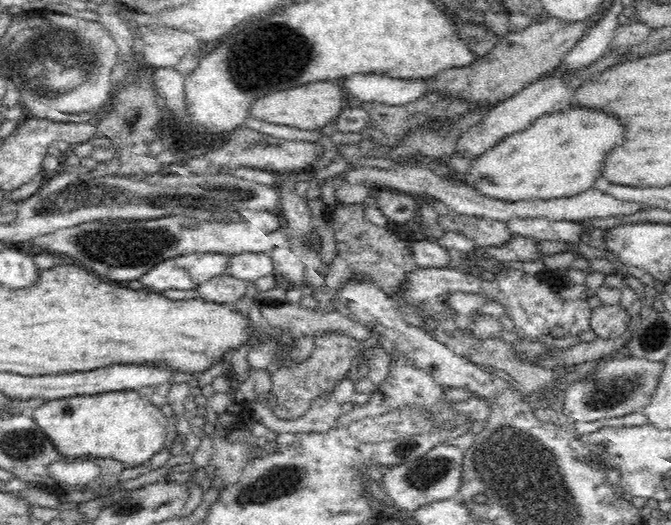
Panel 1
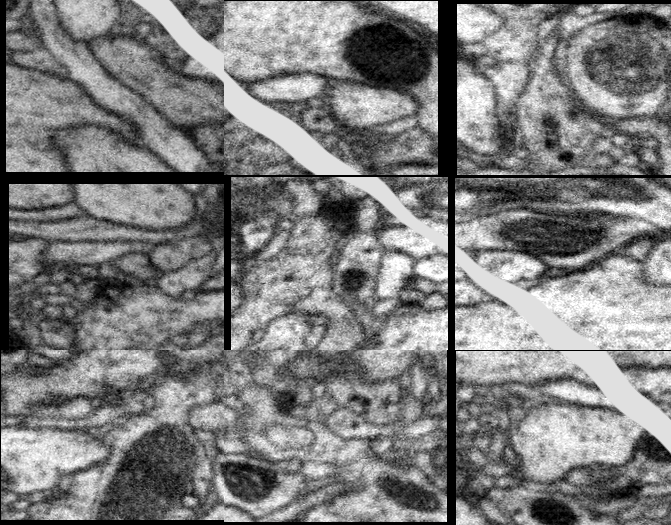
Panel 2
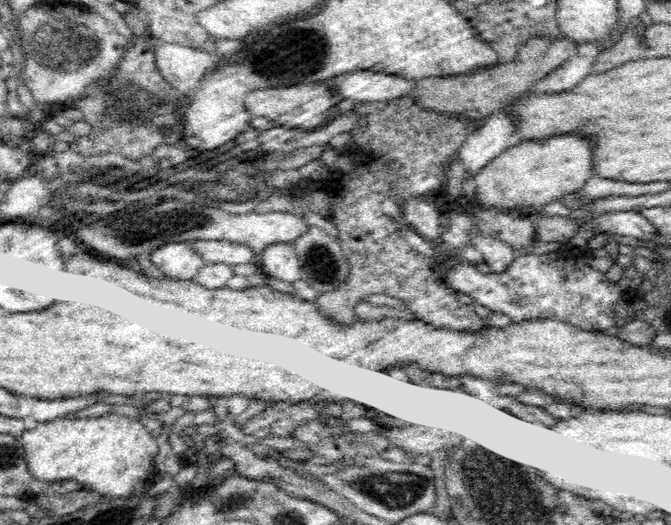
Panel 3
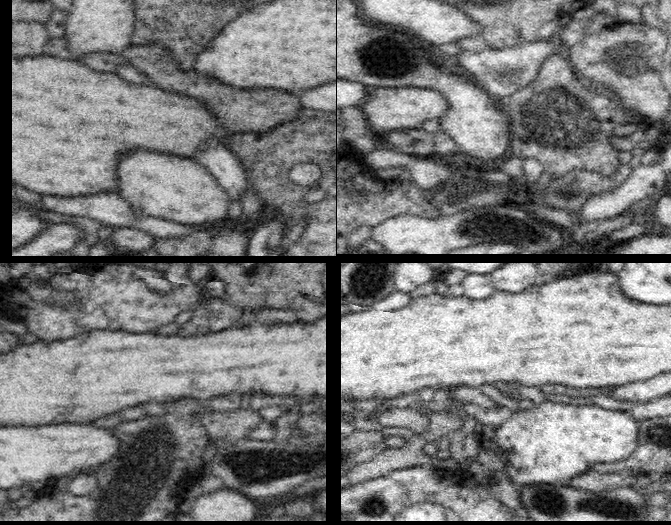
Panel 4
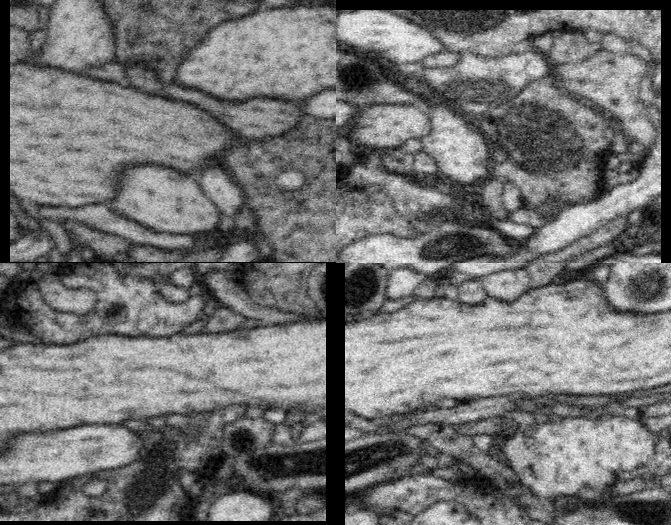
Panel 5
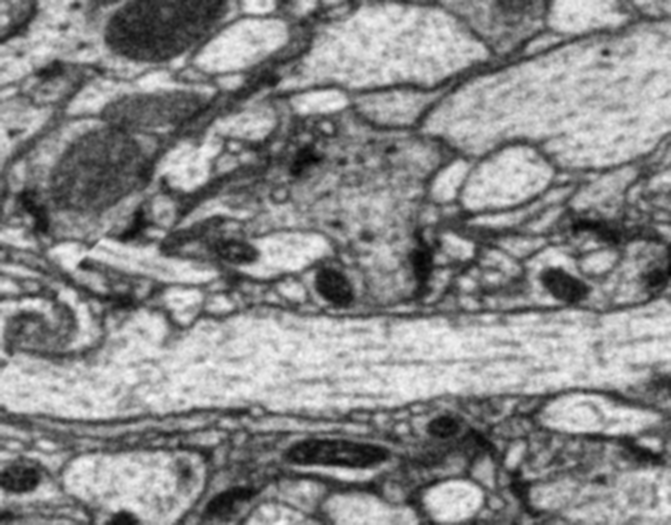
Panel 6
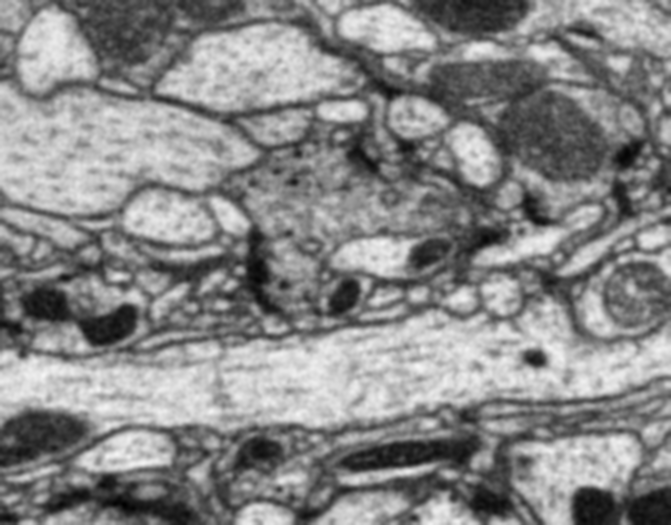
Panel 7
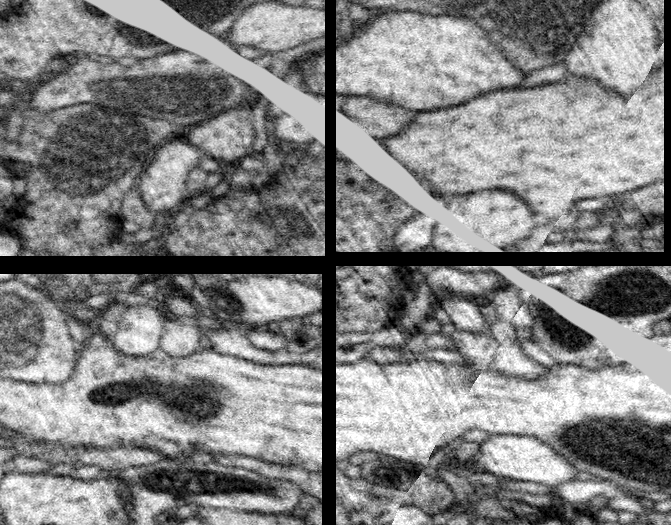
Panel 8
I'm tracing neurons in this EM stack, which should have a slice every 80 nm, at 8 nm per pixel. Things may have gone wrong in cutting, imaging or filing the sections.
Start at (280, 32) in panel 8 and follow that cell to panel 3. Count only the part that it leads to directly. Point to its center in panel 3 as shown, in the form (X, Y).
(233, 18)

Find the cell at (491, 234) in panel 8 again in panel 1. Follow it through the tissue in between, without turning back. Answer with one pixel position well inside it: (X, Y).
(562, 154)

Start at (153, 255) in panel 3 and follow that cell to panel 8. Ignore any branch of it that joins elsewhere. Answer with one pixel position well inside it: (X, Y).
(141, 331)

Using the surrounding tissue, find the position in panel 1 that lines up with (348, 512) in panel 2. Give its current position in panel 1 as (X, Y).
(318, 507)

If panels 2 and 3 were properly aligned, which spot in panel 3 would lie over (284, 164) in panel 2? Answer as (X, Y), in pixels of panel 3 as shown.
(371, 141)

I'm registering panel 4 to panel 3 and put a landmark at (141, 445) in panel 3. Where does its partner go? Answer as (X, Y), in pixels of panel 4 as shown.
(518, 427)

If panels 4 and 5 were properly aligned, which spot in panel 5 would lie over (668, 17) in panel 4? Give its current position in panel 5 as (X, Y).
(645, 34)

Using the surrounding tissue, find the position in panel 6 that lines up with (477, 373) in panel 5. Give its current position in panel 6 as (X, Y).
(225, 382)

